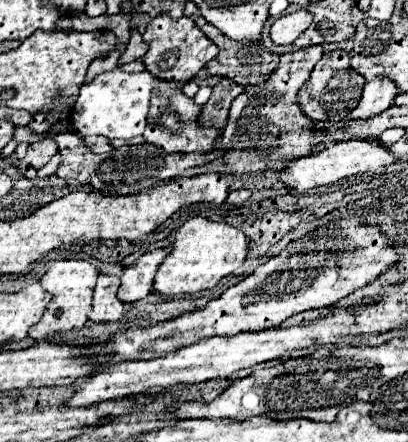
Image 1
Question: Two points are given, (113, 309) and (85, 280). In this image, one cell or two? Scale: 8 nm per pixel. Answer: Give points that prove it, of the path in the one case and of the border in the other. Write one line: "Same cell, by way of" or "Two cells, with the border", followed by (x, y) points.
Two cells, with the border (89, 321), (89, 313), (92, 311), (93, 306), (94, 290), (98, 281), (98, 276), (100, 276), (101, 273)

